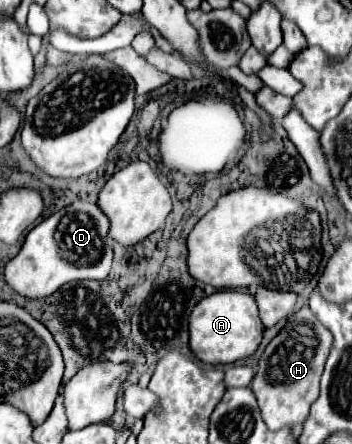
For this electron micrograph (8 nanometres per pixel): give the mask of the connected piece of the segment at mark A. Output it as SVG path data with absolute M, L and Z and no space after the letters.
M218 290L200 300L190 314L190 348L206 364L232 364L252 356L262 340L262 332L264 324L260 324L256 300L248 292Z

